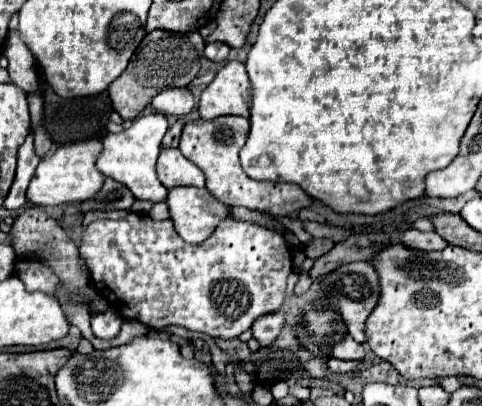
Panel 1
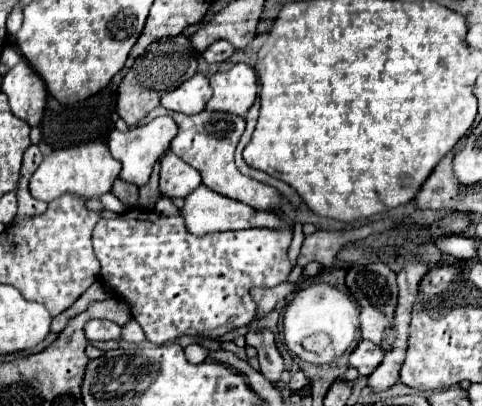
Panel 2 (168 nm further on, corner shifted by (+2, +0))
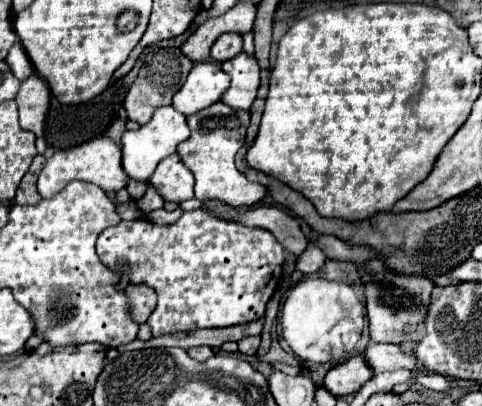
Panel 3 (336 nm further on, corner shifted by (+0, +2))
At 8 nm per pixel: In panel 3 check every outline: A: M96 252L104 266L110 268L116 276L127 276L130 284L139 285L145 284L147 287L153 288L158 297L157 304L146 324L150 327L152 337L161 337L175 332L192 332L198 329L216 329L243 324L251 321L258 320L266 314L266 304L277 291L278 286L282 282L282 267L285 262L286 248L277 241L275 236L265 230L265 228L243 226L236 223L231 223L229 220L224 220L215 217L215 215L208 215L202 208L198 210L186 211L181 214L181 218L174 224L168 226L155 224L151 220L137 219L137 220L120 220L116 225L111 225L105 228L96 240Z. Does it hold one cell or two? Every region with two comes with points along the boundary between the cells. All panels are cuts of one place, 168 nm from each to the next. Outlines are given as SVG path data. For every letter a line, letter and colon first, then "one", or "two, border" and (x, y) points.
A: one

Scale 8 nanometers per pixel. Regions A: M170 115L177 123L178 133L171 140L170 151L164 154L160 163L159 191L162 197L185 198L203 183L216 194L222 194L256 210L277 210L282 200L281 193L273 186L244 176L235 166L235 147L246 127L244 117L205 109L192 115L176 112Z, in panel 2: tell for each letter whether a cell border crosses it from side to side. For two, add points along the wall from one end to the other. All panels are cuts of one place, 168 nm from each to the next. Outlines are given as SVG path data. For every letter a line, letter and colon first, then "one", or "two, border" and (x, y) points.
A: two, border (170, 151), (193, 167), (198, 172), (202, 182)

